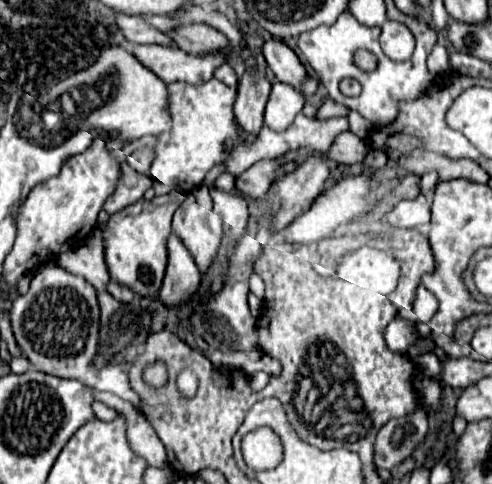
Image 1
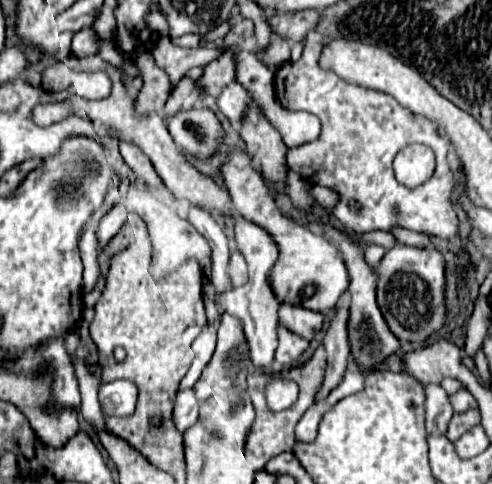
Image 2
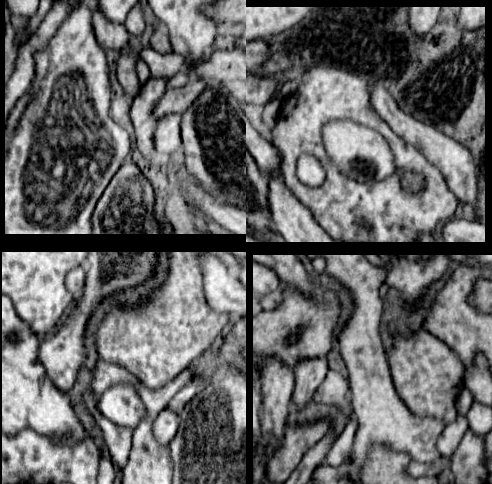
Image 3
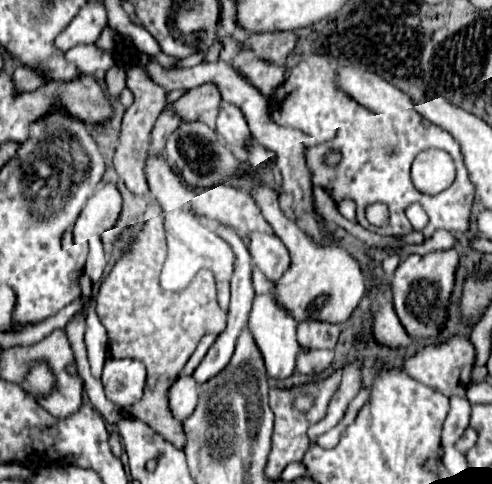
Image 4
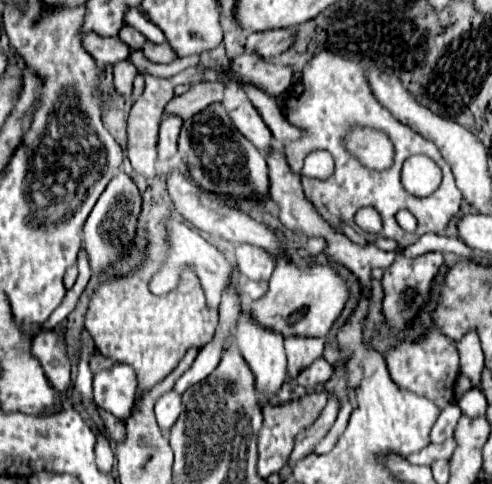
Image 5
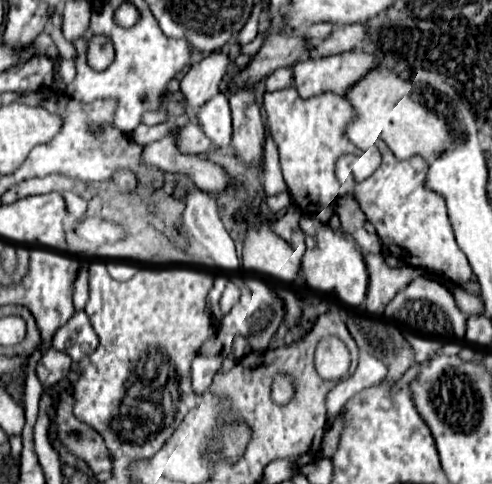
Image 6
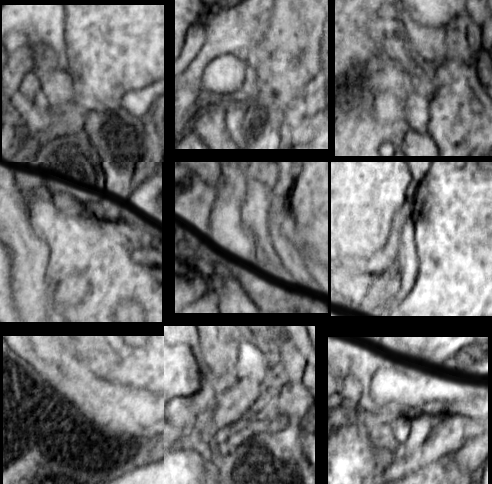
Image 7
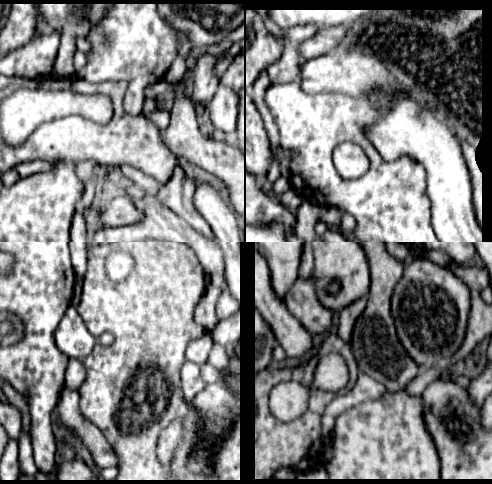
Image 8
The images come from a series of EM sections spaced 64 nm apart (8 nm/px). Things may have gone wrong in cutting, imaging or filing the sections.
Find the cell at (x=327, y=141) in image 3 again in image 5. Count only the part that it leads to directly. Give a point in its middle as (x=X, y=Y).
(x=371, y=147)

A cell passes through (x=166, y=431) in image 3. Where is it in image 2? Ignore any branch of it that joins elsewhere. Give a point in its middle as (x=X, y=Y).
(x=186, y=406)

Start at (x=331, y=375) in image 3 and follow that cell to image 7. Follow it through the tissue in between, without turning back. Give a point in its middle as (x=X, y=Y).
(x=210, y=126)

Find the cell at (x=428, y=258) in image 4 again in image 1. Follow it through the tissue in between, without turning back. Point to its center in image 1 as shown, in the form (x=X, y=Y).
(x=55, y=323)

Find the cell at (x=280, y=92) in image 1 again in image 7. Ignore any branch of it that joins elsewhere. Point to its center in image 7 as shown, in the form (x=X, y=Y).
(x=249, y=365)

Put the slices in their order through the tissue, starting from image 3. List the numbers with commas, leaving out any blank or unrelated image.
3, 5, 4, 2, 7, 8, 6, 1

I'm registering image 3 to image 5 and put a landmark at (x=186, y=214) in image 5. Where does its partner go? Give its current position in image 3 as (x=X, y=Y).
(x=191, y=205)

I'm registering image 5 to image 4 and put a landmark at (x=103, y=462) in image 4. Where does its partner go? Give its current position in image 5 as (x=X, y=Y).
(x=91, y=468)

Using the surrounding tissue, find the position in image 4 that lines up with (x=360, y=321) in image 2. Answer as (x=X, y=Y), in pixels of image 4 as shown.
(x=378, y=328)

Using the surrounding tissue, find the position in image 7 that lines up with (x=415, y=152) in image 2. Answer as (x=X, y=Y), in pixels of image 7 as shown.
(x=68, y=302)

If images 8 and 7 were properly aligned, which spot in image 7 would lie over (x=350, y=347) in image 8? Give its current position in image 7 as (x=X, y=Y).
(x=151, y=145)

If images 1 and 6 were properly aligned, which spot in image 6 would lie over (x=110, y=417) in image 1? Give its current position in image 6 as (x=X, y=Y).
(x=377, y=405)

